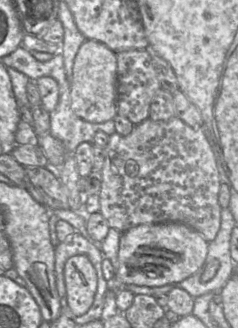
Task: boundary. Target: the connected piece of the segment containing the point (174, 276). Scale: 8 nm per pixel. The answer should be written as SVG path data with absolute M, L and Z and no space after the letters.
M182 223L137 225L121 234L119 268L114 279L123 284L147 287L161 287L181 282L204 267L208 243L200 233Z

